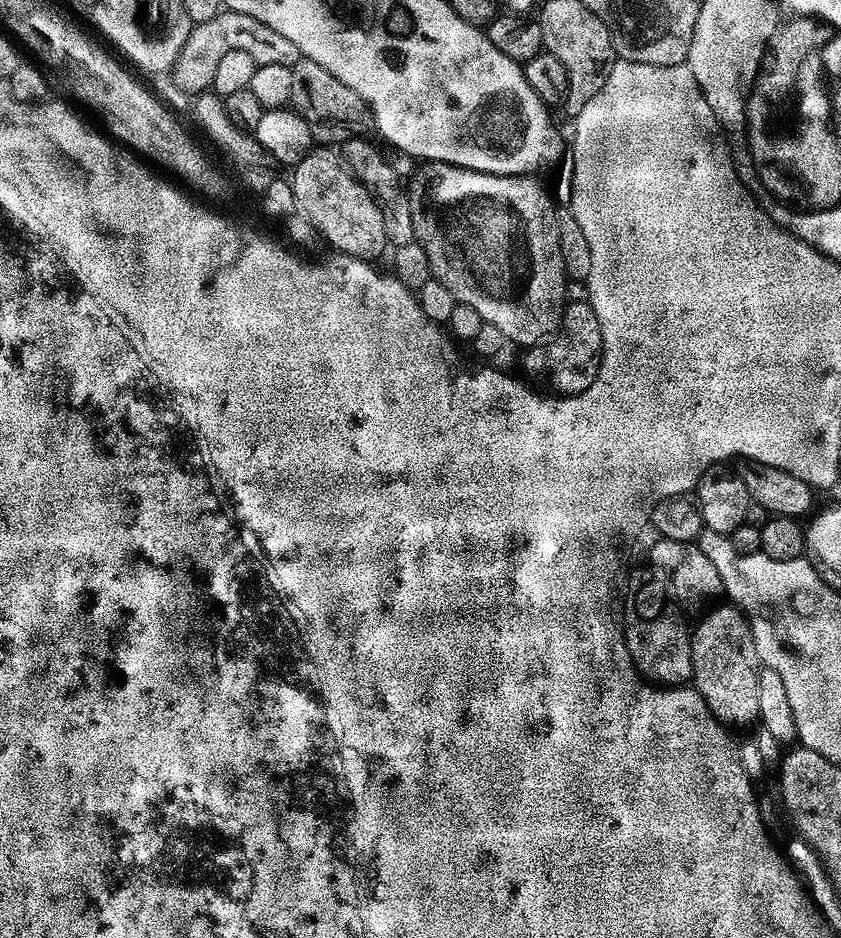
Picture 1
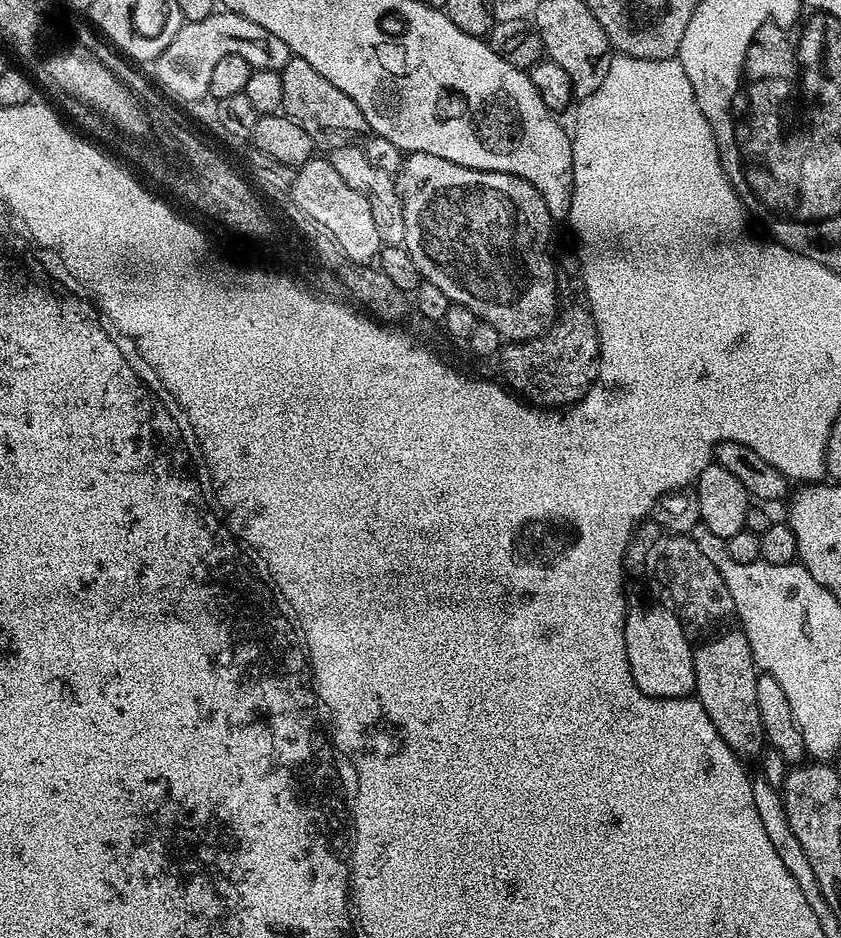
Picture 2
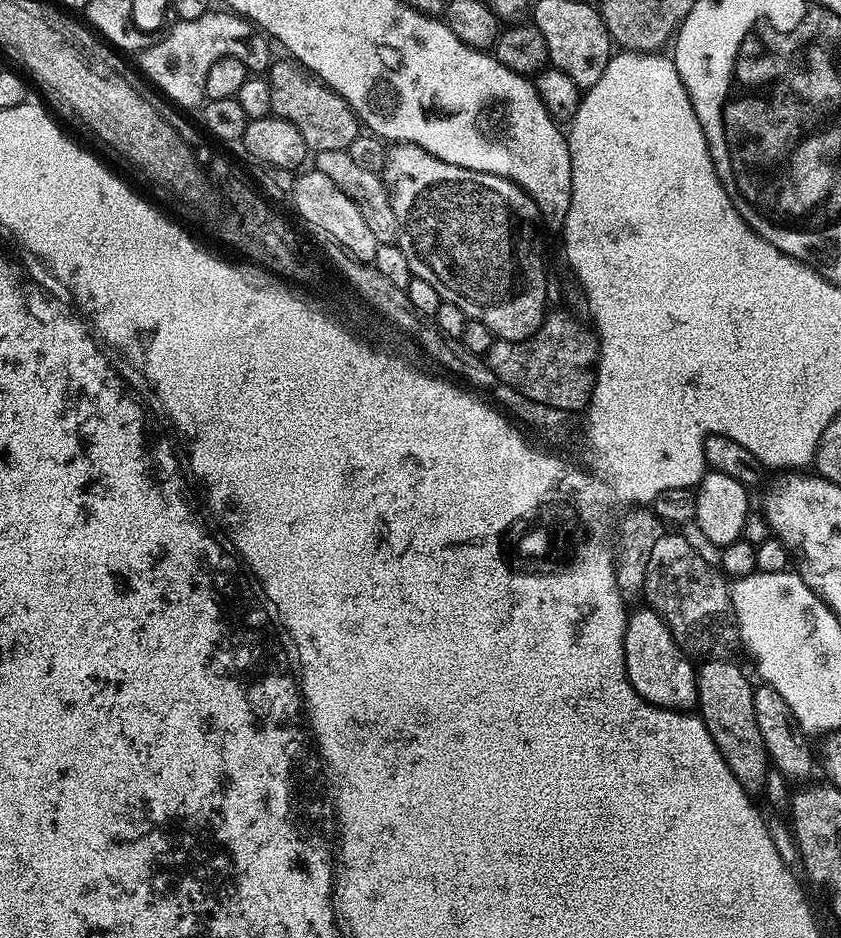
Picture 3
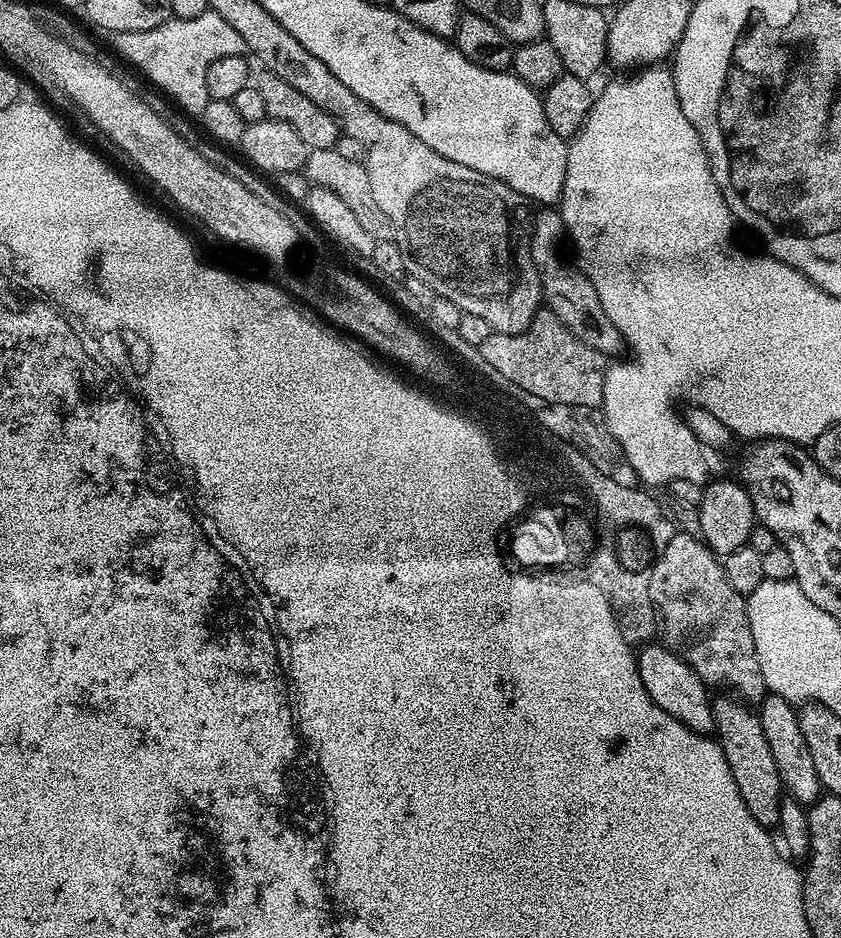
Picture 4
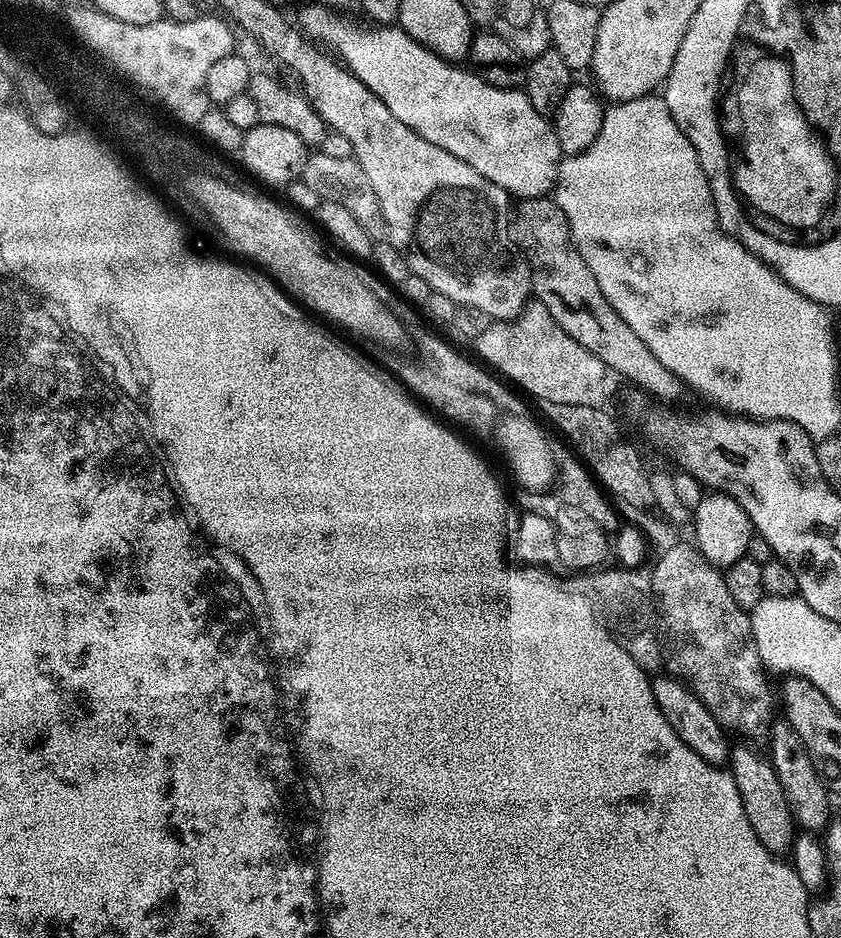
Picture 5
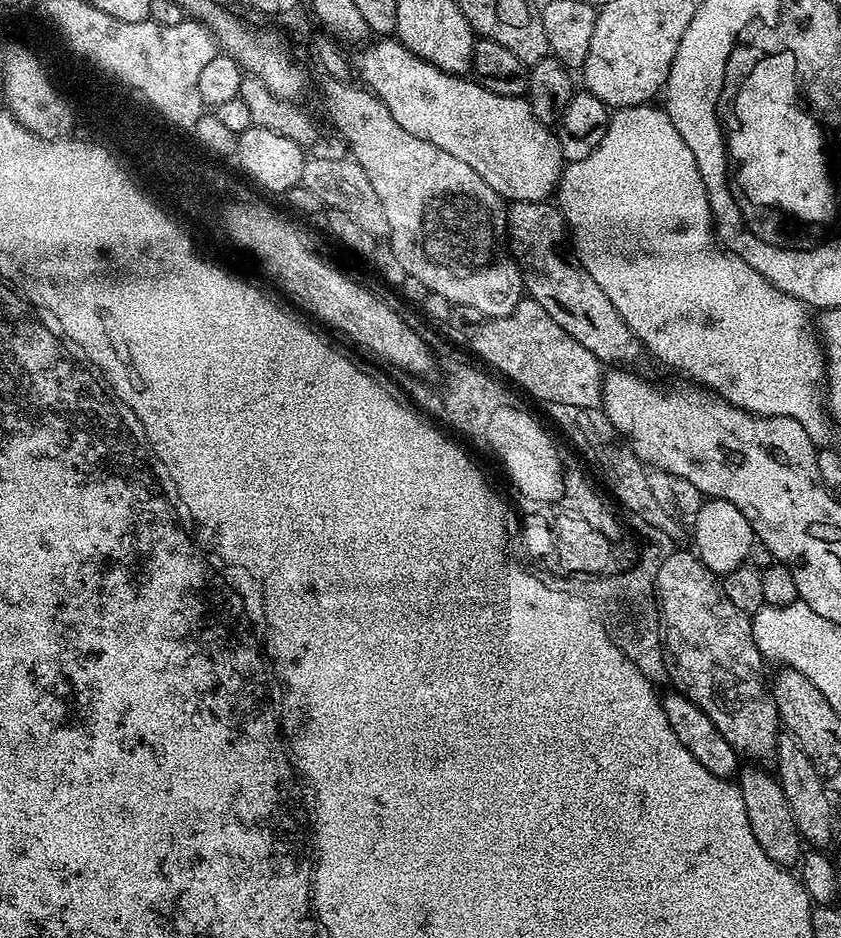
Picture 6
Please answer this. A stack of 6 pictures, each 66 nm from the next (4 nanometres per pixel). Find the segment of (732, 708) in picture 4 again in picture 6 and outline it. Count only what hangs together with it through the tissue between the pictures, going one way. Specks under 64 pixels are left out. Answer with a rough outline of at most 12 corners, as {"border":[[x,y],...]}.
{"border":[[771,771],[738,772],[738,798],[766,858],[791,869],[802,841]]}

